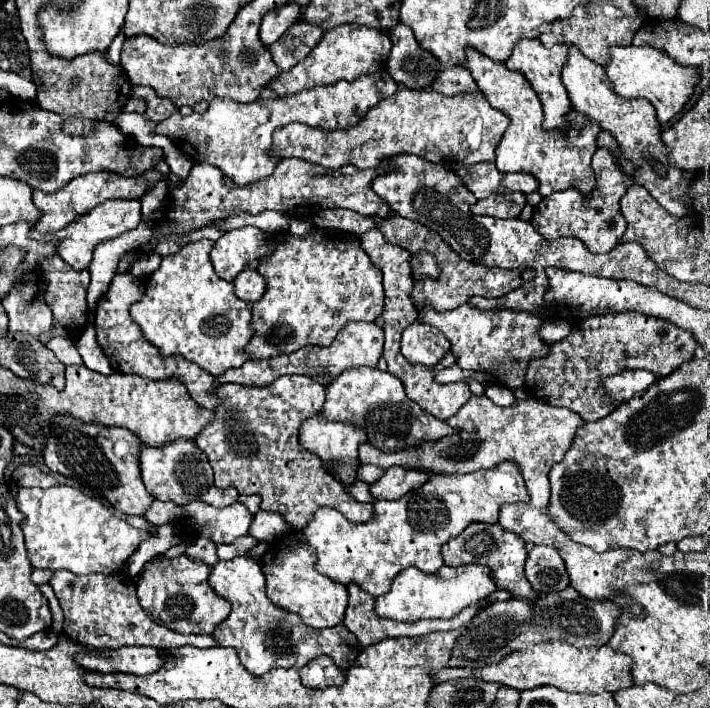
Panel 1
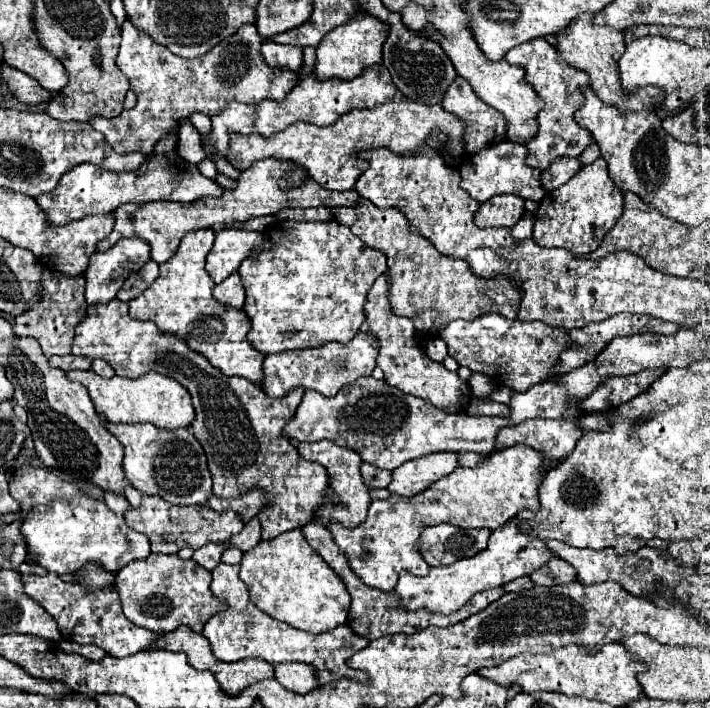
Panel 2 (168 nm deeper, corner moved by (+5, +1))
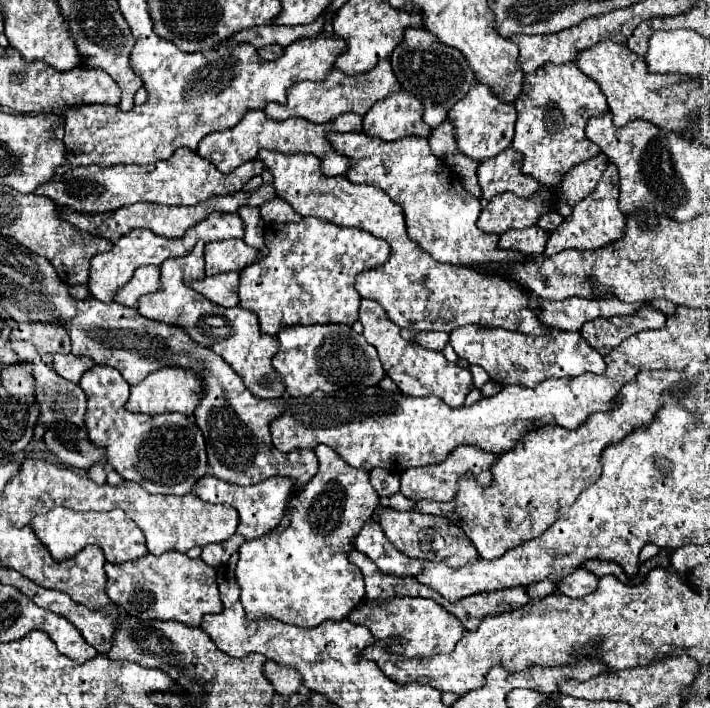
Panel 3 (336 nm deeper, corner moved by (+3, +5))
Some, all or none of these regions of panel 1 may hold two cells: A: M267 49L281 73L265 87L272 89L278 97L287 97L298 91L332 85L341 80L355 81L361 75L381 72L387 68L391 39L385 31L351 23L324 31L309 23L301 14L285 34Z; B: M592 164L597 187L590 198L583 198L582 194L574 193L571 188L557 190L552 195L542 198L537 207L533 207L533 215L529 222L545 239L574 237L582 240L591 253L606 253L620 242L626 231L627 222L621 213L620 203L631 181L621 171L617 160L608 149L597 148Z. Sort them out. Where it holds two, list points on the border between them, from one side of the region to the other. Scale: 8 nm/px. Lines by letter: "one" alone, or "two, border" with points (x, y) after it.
A: two, border (325, 31), (304, 58), (281, 71)
B: one

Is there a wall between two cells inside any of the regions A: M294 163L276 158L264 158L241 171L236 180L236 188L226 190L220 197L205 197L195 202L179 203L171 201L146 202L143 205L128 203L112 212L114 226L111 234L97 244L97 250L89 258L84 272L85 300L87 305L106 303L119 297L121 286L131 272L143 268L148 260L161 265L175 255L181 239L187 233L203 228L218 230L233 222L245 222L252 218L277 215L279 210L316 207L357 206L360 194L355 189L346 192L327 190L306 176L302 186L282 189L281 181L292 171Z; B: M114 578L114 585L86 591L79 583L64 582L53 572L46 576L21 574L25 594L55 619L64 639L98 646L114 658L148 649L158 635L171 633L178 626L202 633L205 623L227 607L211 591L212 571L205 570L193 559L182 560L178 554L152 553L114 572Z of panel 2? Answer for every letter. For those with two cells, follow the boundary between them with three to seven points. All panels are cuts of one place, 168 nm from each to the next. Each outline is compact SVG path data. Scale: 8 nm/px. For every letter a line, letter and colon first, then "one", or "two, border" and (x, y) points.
A: two, border (96, 252), (107, 249), (122, 237), (137, 236), (149, 246), (149, 255), (152, 259)
B: two, border (114, 585), (122, 612), (136, 625), (151, 629), (158, 634)

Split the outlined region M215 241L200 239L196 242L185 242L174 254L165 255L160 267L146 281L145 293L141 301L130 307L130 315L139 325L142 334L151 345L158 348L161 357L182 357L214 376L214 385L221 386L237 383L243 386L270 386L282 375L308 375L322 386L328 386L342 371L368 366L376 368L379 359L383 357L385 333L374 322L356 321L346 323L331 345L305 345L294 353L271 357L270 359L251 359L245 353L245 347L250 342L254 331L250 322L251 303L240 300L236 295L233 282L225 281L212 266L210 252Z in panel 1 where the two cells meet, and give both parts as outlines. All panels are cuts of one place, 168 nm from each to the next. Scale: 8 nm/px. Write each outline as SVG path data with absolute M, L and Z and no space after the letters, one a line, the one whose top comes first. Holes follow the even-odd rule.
M200 239L185 242L174 254L165 255L160 267L146 281L141 301L130 307L130 315L139 325L142 334L151 345L158 348L161 357L182 357L212 376L224 374L227 369L241 367L251 357L245 353L254 331L250 322L251 303L240 300L233 282L225 281L212 266L210 252L215 241Z
M356 321L346 323L331 345L305 345L294 353L271 357L270 359L247 359L241 367L227 369L224 374L214 376L214 385L221 386L237 383L243 386L270 386L282 375L308 375L322 386L328 386L342 371L368 366L376 368L379 359L383 357L385 333L374 322Z

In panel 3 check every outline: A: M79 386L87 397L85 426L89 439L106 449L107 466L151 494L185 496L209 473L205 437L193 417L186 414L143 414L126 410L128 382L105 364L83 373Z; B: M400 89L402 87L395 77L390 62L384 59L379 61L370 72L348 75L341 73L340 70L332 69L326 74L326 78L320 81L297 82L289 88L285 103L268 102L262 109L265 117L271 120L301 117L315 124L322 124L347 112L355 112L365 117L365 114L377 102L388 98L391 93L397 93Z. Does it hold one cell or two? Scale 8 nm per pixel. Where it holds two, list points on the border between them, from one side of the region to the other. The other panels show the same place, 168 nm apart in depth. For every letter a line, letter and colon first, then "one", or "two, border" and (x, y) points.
A: one
B: one

